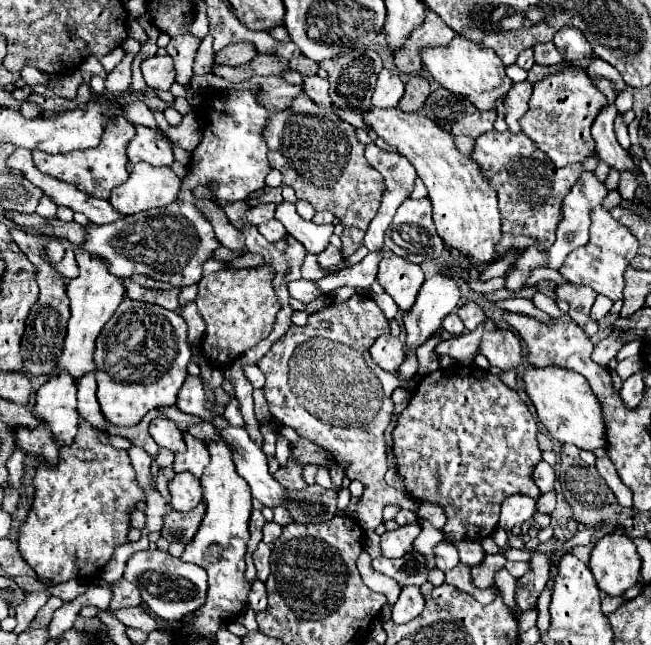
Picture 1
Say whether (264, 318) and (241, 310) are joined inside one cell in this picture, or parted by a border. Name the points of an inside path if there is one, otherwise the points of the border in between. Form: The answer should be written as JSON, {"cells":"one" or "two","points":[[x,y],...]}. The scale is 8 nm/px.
{"cells":"one","points":[[247,326]]}

